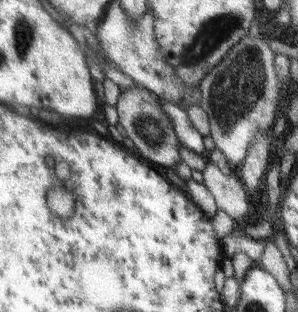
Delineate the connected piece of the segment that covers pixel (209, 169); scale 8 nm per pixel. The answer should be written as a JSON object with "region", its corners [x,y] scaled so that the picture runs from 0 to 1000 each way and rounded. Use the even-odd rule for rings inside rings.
{"region":[[[698,522],[674,548],[678,590],[701,609],[728,670],[775,702],[802,702],[836,667],[836,619],[802,571],[748,558],[718,526]]]}

